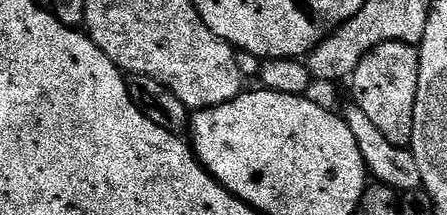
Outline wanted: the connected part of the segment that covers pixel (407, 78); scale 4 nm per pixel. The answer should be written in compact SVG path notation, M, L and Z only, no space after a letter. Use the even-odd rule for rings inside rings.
M388 41L370 51L352 75L353 97L361 108L360 116L371 122L392 145L408 146L415 136L420 71L421 54L417 45L408 45L405 41Z

